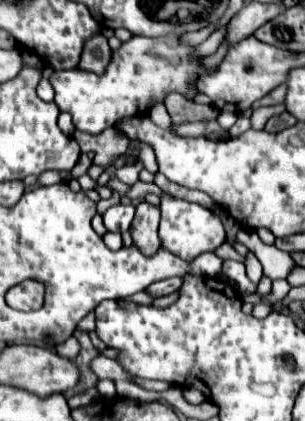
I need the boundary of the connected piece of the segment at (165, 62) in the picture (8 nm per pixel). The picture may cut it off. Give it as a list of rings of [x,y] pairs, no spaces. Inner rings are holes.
[[[131,36],[131,40],[123,42],[119,50],[111,54],[111,62],[105,68],[105,74],[93,74],[83,72],[79,68],[75,70],[61,70],[53,72],[49,82],[55,90],[55,104],[61,112],[69,112],[73,118],[73,124],[77,130],[87,134],[101,134],[105,128],[113,128],[115,120],[121,120],[121,116],[143,116],[147,114],[155,104],[165,102],[169,92],[179,92],[187,100],[193,100],[197,96],[195,80],[207,72],[215,72],[215,68],[203,68],[201,58],[193,56],[195,46],[183,44],[177,36],[163,36],[163,38],[147,38],[147,36]]]

